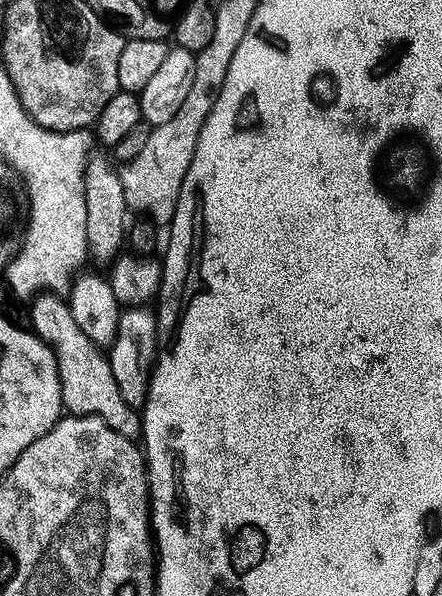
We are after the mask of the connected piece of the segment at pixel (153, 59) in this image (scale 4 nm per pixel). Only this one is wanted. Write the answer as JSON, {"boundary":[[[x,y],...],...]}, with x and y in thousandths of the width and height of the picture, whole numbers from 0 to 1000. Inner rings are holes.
{"boundary":[[[314,57],[303,64],[281,65],[274,97],[265,102],[265,138],[276,151],[260,154],[256,164],[238,171],[238,185],[229,185],[210,210],[213,233],[222,240],[226,235],[242,252],[260,250],[265,238],[274,238],[274,232],[301,220],[301,211],[326,206],[319,171],[308,158],[337,139],[342,126],[367,109],[380,79],[380,69],[342,57]]]}

